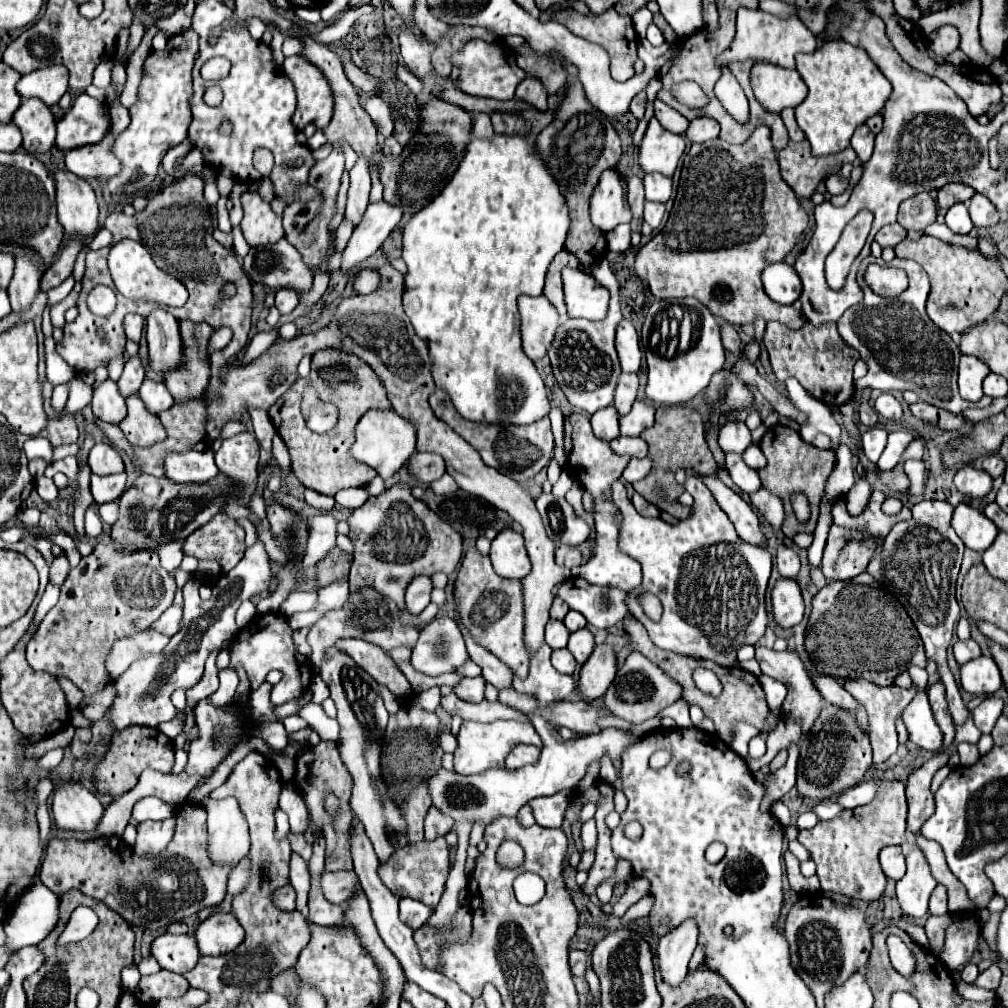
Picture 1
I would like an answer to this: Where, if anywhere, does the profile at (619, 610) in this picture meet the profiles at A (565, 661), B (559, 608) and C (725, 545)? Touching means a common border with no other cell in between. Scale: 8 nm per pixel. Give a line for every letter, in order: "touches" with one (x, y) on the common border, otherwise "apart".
A: apart
B: touches (563, 600)
C: touches (625, 603)

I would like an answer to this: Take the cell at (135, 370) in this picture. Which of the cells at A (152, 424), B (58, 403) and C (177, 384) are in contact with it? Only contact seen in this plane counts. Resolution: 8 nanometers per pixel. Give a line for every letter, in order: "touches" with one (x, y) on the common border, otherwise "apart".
A: touches (131, 394)
B: apart
C: apart

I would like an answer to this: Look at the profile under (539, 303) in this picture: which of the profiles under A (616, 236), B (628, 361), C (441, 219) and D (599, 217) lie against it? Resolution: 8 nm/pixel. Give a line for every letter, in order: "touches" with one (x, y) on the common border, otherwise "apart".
A: apart
B: apart
C: touches (520, 323)
D: apart

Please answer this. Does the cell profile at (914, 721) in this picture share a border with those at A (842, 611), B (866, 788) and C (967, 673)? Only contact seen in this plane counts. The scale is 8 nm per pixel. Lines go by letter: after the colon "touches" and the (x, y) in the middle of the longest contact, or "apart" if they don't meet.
A: touches (917, 666)
B: apart
C: apart

